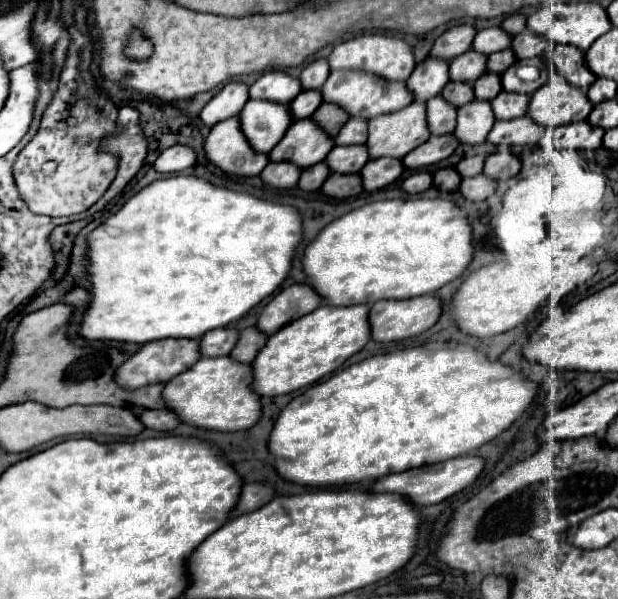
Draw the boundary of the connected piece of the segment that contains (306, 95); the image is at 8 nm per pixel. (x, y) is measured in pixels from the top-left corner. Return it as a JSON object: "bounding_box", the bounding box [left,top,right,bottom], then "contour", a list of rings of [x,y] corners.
{"bounding_box":[289,89,323,119],"contour":[[[309,89],[309,91],[301,91],[291,103],[289,103],[289,109],[291,109],[291,115],[295,119],[305,119],[305,117],[311,117],[319,105],[323,103],[323,97],[321,97],[321,91],[319,89]]]}

